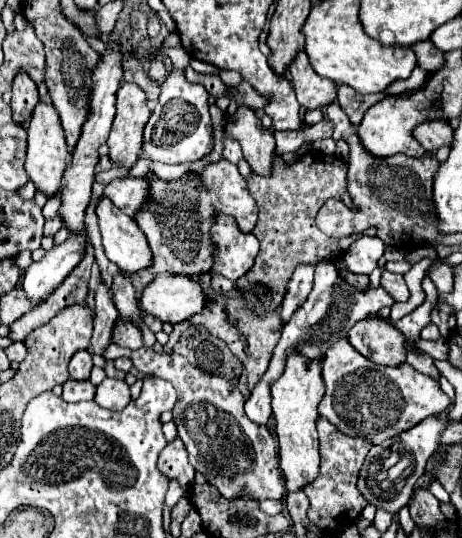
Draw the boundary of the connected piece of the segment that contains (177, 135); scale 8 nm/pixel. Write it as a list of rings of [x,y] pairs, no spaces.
[[[159,45],[158,49],[162,49],[172,59],[174,71],[163,82],[158,107],[152,113],[150,121],[146,123],[144,153],[152,161],[162,161],[170,165],[192,163],[210,155],[214,149],[212,123],[208,113],[208,91],[204,89],[204,85],[190,83],[184,77],[184,67],[188,65],[190,55],[186,53],[186,49],[182,49],[182,45],[176,45],[176,47]]]

